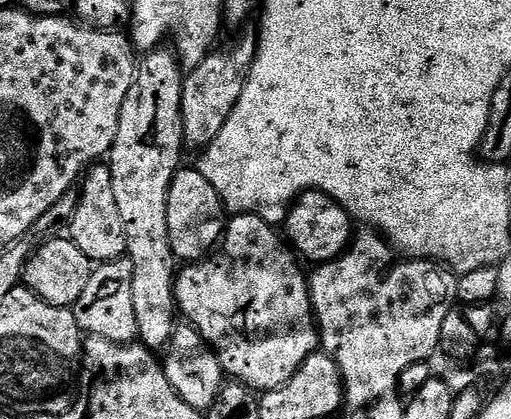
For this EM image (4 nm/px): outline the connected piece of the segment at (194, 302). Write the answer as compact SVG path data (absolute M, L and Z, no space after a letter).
M233 215L215 251L202 260L185 263L175 277L175 307L179 315L184 315L183 319L212 345L225 373L233 381L260 394L281 388L302 362L306 362L308 355L317 351L320 343L316 318L312 315L308 276L300 269L297 253L276 232L279 231L260 216Z

